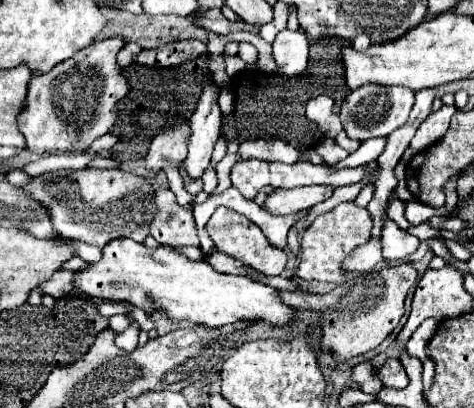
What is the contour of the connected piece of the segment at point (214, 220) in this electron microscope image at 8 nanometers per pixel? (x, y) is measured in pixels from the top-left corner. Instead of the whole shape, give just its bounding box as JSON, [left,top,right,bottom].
[205,207,287,275]

